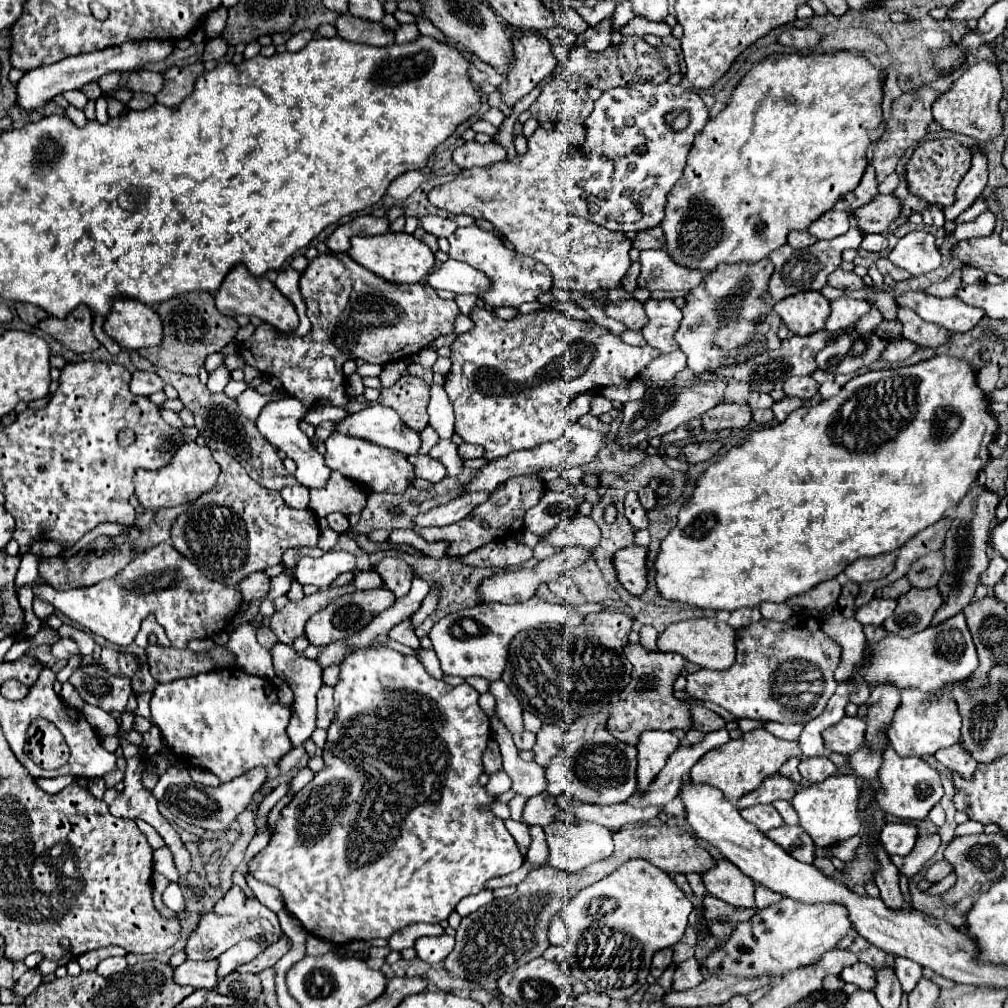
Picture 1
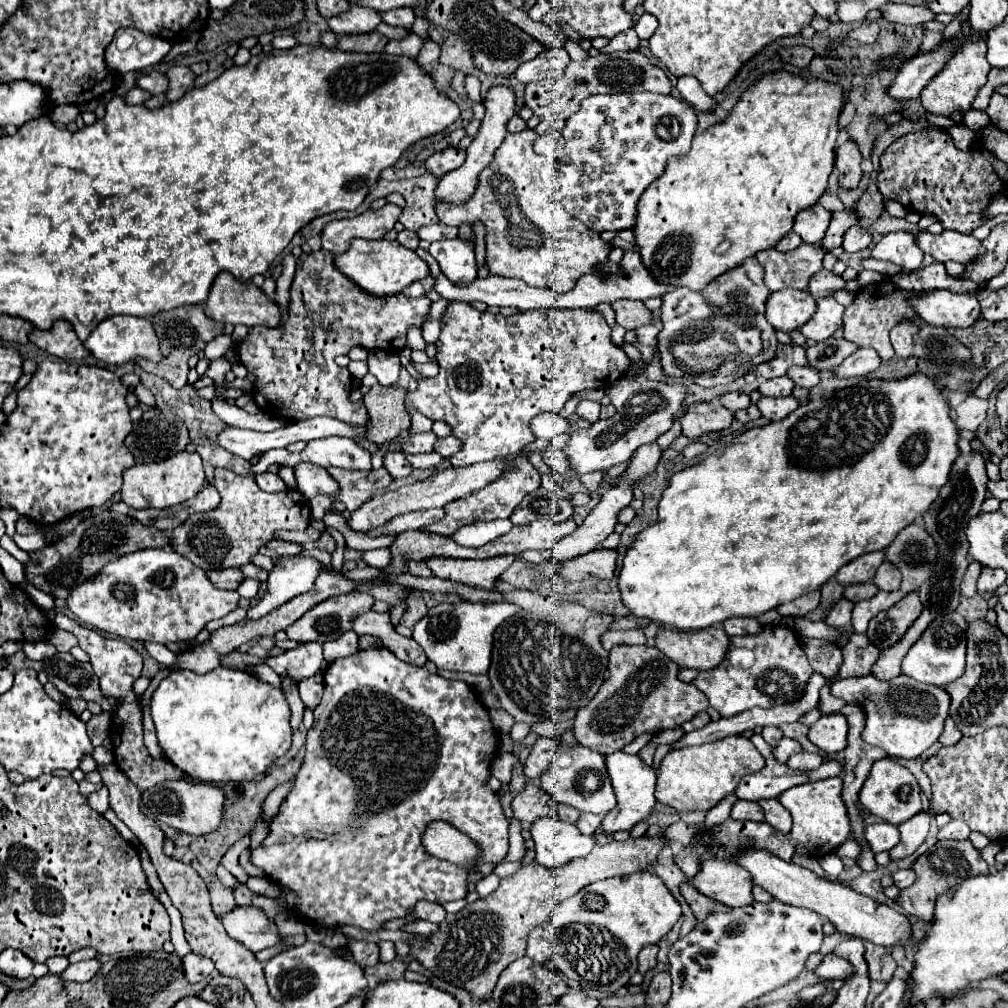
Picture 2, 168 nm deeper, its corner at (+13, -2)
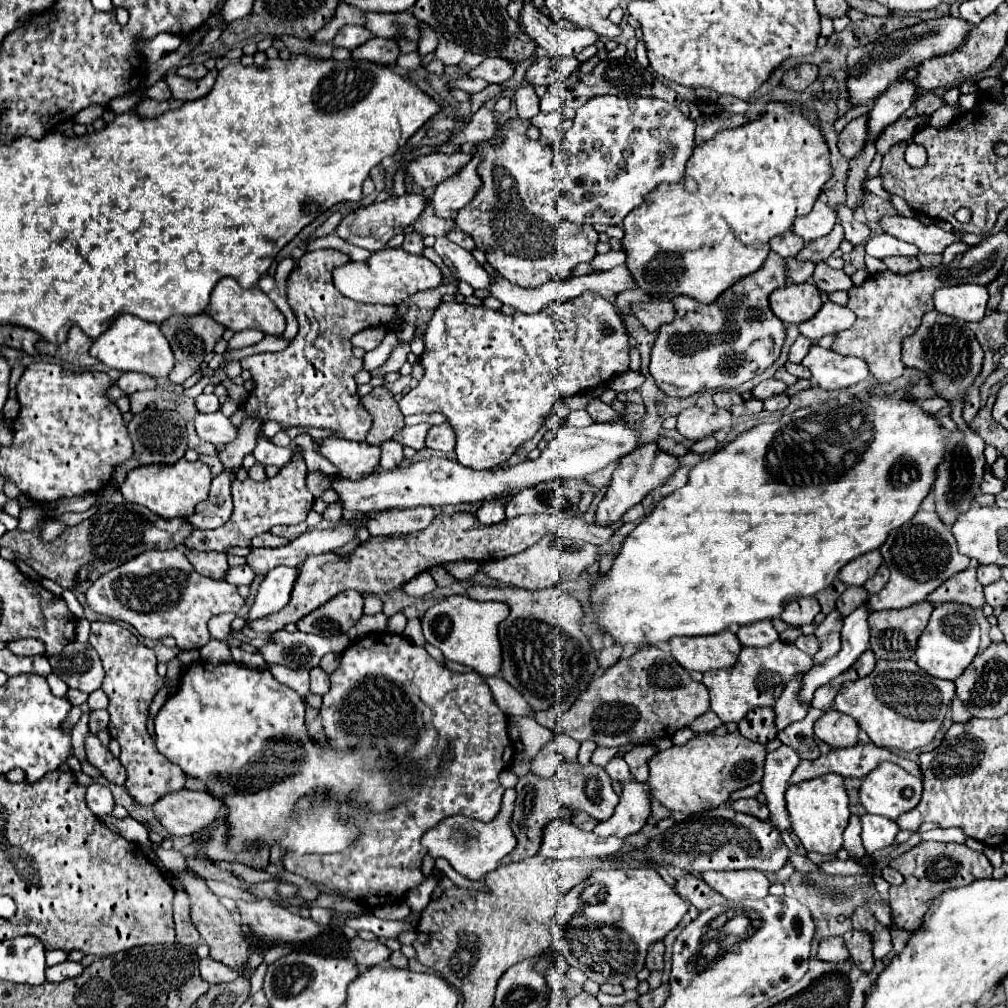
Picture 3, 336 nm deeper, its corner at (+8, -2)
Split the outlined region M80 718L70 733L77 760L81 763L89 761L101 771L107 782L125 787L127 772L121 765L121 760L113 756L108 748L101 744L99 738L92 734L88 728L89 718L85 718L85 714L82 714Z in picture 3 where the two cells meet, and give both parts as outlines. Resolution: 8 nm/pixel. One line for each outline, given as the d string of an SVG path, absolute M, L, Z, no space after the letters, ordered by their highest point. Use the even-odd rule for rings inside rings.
M82 714L81 719L71 730L71 741L73 744L74 755L77 757L77 760L80 762L88 761L86 749L85 749L85 739L89 733L88 721L89 718L85 718L85 714Z
M89 731L85 739L85 749L88 761L101 771L107 782L125 787L127 772L121 765L121 760L113 756L91 731Z

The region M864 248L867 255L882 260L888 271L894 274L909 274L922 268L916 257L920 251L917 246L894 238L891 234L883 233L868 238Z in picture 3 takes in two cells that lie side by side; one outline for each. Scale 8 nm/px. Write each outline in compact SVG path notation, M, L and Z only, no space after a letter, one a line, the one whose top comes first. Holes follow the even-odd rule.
M886 233L868 238L864 242L864 248L867 255L879 258L879 260L895 256L916 257L920 251L917 246L910 245L908 242Z
M888 257L882 259L883 264L887 266L888 271L894 272L894 274L909 274L915 272L920 266L917 257Z

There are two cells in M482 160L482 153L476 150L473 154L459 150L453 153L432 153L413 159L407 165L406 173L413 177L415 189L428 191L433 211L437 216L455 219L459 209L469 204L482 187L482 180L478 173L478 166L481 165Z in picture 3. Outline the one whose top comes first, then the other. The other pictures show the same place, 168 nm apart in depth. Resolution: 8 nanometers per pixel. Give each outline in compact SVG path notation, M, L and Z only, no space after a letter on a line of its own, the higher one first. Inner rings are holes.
M461 151L453 153L432 153L413 159L407 165L406 173L414 179L415 189L428 191L431 195L435 187L454 174L458 174L472 159L472 154Z
M475 150L472 159L458 174L454 174L435 187L430 196L433 211L437 216L455 219L459 209L475 198L482 187L478 173L478 166L482 160L482 153Z

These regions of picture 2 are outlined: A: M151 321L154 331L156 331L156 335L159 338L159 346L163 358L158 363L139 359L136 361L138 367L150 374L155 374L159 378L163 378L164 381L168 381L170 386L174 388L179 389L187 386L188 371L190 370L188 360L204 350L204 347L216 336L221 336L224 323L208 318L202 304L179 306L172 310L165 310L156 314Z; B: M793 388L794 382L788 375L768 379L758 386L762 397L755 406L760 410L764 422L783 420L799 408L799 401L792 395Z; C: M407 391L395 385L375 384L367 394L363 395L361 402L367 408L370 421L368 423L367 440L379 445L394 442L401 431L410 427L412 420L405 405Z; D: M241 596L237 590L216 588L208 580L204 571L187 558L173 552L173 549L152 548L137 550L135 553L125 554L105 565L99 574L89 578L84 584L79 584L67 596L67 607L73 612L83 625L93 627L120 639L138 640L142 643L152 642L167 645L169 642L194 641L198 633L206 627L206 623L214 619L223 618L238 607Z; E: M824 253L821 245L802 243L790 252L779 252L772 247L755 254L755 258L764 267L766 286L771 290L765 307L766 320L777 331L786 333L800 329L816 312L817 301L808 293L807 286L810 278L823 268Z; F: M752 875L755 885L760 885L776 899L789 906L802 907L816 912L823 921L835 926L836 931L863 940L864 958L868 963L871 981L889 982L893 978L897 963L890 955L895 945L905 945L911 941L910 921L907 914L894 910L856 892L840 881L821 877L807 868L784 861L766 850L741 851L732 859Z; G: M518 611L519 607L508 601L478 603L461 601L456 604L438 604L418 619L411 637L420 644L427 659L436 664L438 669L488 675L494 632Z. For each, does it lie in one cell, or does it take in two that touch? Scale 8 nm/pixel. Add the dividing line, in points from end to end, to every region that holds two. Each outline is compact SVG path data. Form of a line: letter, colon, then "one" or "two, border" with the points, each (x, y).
A: one
B: two, border (791, 395), (776, 396), (762, 396)
C: one
D: one
E: two, border (806, 289), (787, 287), (771, 292)
F: two, border (864, 942), (868, 940), (879, 945), (889, 945), (891, 947)
G: one

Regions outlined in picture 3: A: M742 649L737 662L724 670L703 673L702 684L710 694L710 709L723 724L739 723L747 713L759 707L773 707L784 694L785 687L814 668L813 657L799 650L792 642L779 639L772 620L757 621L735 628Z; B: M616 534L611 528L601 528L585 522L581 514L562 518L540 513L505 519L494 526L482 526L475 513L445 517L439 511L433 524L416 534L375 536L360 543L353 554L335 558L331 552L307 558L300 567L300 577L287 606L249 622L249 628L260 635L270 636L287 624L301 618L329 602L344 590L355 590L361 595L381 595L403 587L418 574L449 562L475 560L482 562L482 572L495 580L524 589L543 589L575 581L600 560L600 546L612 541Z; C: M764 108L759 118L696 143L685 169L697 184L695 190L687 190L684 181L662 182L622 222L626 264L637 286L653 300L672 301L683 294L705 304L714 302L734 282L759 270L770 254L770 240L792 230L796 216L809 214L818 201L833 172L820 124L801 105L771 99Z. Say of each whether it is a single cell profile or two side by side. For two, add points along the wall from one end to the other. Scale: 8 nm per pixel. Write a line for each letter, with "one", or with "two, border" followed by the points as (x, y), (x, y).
A: two, border (778, 639), (762, 646), (742, 647)
B: two, border (599, 547), (593, 543), (570, 540), (555, 534), (548, 534), (522, 551), (483, 563)
C: one

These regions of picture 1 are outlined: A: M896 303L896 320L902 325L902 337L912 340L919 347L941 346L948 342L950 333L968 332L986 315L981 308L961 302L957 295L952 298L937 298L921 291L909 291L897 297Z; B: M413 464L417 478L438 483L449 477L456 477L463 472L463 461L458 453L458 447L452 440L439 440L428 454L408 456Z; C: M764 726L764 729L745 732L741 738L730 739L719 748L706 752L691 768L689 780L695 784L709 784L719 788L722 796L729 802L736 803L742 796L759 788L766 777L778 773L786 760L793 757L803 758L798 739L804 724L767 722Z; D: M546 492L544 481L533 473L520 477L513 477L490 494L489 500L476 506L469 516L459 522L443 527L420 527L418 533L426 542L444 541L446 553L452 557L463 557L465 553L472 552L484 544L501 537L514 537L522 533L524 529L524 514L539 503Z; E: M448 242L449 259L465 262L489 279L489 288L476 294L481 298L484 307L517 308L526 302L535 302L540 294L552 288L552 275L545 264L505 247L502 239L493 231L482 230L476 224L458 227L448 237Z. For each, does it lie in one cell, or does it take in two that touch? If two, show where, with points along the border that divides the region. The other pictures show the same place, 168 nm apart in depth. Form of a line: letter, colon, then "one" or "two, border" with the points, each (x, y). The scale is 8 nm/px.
A: two, border (898, 307), (903, 305), (910, 307), (921, 318), (942, 326), (949, 333)
B: two, border (428, 455), (436, 459), (448, 474)
C: two, border (764, 729), (781, 739), (797, 742)
D: one
E: one

